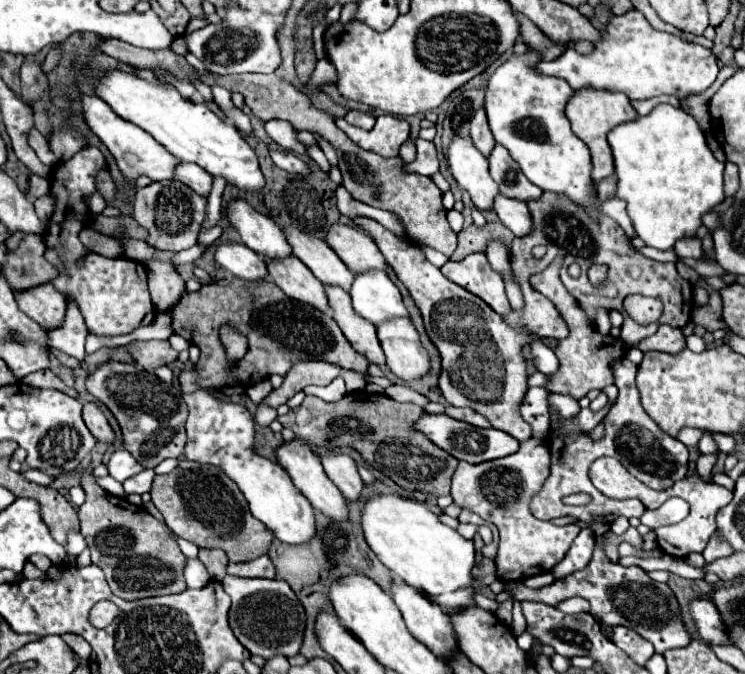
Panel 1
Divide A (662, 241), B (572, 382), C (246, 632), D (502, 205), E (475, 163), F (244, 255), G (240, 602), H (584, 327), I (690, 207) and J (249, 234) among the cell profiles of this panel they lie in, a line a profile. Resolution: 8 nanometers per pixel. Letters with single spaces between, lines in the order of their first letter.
A I
B H
C G
D
E
F
J

